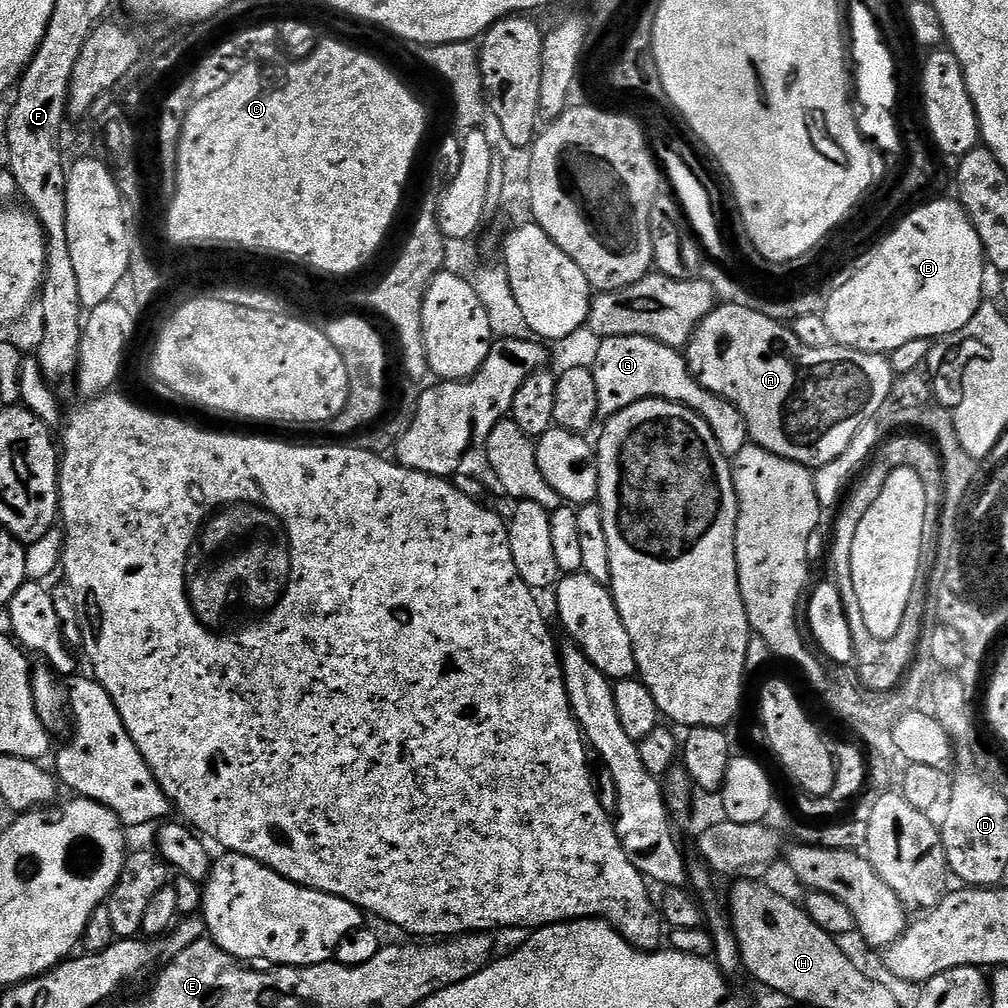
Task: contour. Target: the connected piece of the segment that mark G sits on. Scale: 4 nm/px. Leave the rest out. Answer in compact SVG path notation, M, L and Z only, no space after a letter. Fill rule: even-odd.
M606 336L591 366L598 389L598 417L607 418L643 400L669 400L694 410L714 430L722 454L737 456L750 442L746 418L723 396L706 390L692 375L683 351L641 336Z

